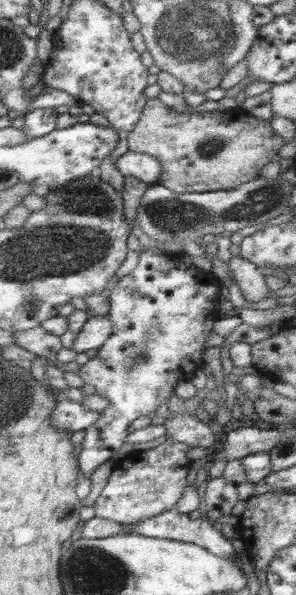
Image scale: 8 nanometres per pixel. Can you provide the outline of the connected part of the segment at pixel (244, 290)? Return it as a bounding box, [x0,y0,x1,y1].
[226,256,270,305]

